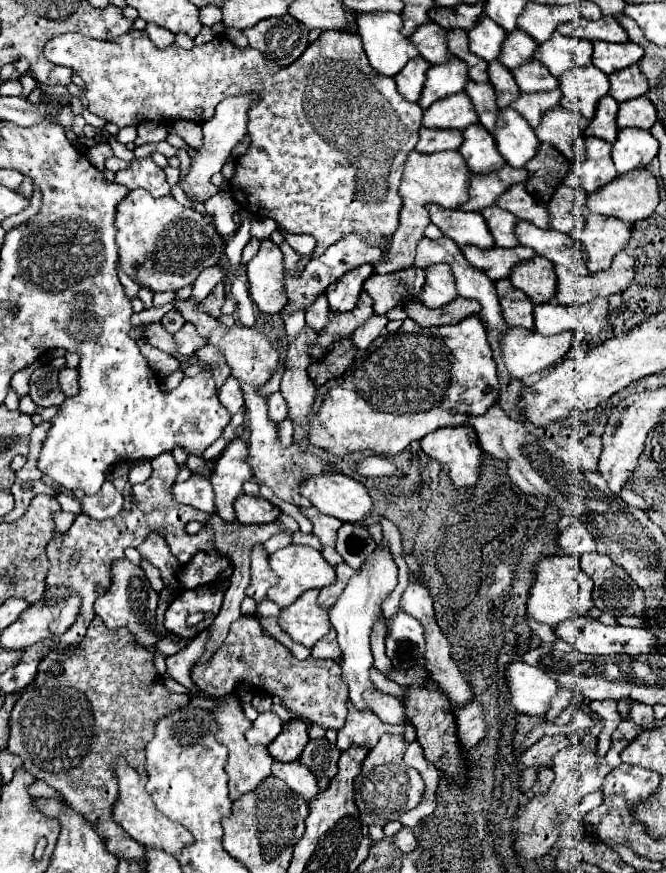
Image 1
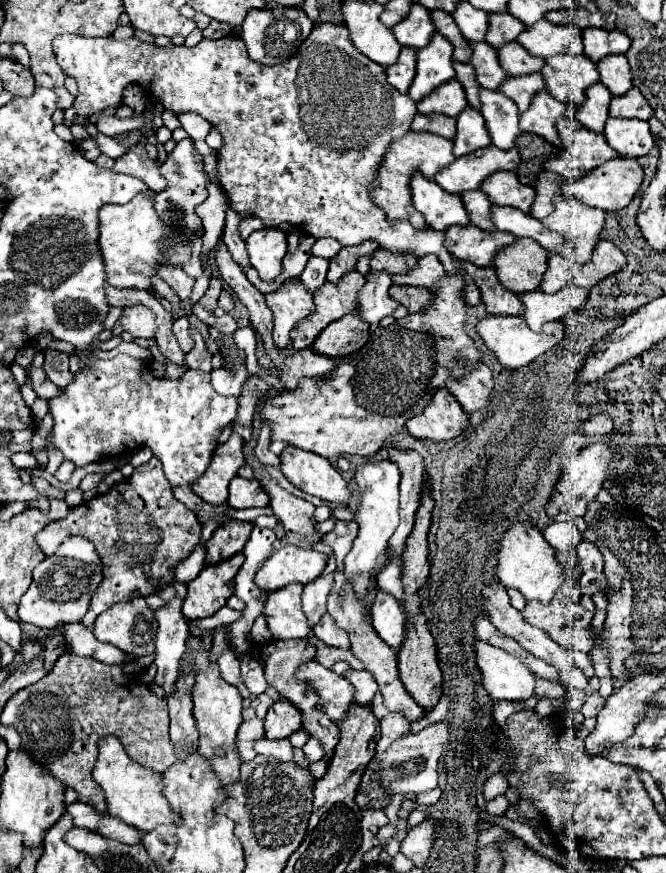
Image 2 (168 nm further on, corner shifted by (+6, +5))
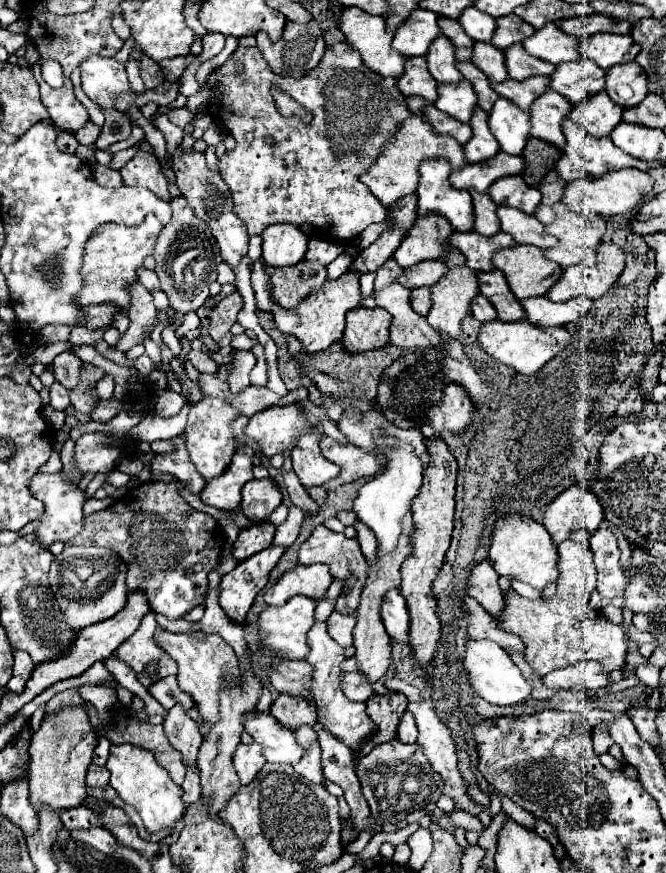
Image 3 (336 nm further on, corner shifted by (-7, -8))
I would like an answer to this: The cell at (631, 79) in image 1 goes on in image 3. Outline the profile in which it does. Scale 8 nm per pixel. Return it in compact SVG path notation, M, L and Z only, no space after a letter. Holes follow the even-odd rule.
M635 61L609 67L605 81L607 81L605 91L609 93L609 97L625 109L639 105L645 99L645 95L649 93L647 75L643 67Z

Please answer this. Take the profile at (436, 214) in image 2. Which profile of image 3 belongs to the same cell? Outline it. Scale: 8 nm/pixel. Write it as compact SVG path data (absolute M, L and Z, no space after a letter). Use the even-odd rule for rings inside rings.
M425 159L419 165L419 215L429 211L445 215L455 231L471 231L473 207L469 191L457 191L449 183L447 159Z

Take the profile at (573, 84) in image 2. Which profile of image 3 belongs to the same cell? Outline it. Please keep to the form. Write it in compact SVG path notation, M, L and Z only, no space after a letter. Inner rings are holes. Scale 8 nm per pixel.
M585 57L569 63L559 63L553 71L553 77L549 79L553 89L567 97L573 105L605 89L605 71Z

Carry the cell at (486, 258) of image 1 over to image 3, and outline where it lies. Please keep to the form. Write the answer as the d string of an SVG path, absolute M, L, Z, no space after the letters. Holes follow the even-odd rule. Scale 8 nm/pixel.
M453 231L449 235L449 243L453 247L457 247L465 259L467 259L467 267L471 267L473 271L491 271L493 263L491 257L495 251L505 249L505 247L513 247L515 241L511 235L499 231L497 235L485 237L485 235L477 235L475 231Z

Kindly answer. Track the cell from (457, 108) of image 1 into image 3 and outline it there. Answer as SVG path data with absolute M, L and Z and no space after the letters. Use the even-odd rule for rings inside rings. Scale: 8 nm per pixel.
M461 79L461 83L439 85L439 99L435 101L435 107L451 115L453 119L467 123L473 115L475 105L477 105L477 97L467 79Z

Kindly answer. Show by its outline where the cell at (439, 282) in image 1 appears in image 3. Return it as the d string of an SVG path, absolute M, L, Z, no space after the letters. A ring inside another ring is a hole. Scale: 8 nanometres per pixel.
M427 259L421 263L415 263L413 267L403 269L403 273L397 277L397 281L403 287L415 289L415 287L431 287L447 273L447 265L441 259Z

